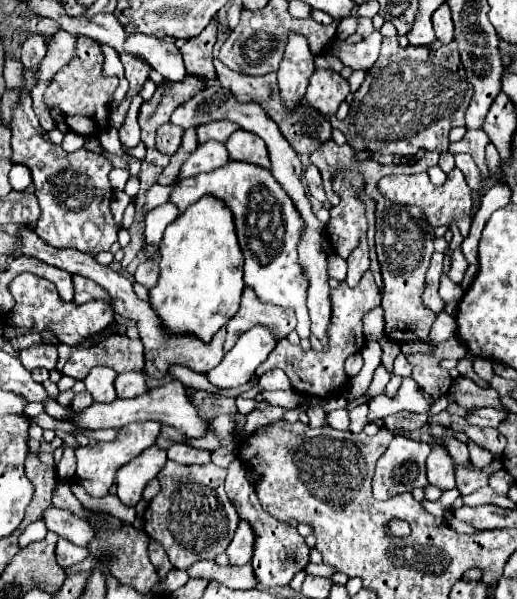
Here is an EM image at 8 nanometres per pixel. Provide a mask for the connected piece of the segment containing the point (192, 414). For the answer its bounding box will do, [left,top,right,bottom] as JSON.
[73,379,209,439]

